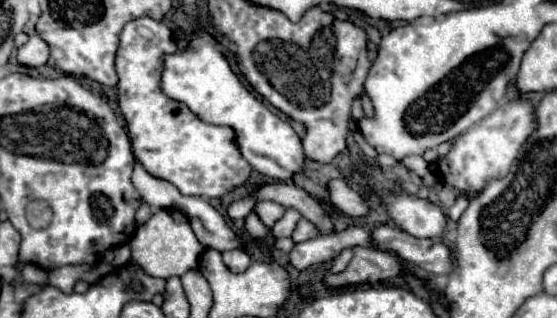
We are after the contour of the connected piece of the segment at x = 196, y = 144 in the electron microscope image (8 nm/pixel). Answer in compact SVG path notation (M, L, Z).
M137 18L123 28L117 52L119 108L127 120L133 154L155 178L167 180L185 196L221 198L249 180L251 166L245 162L229 126L213 126L197 118L183 102L163 94L163 56L175 54L171 30L153 18Z

